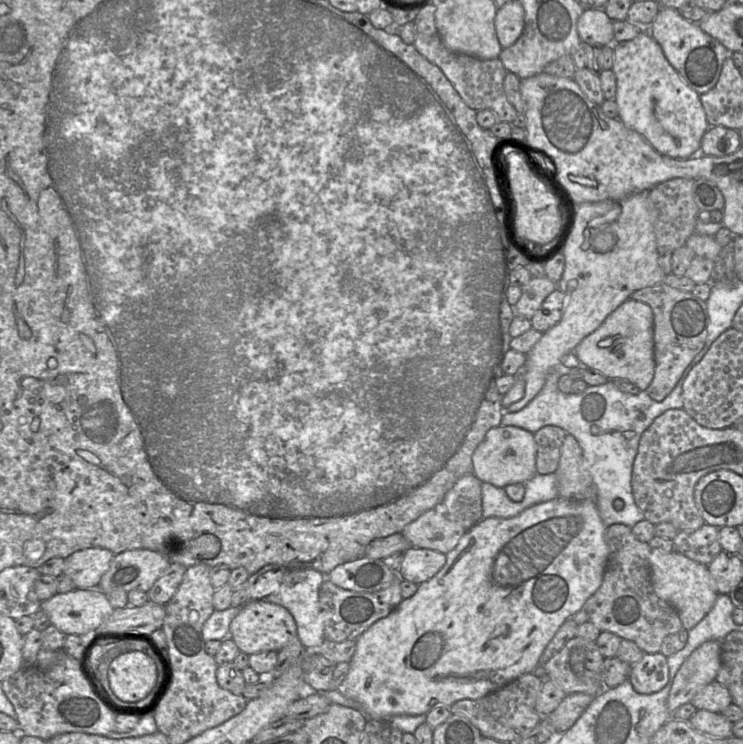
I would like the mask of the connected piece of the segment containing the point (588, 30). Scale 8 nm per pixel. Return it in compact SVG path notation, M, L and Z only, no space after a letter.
M585 8L578 18L577 31L582 44L602 47L614 43L613 20L603 8Z

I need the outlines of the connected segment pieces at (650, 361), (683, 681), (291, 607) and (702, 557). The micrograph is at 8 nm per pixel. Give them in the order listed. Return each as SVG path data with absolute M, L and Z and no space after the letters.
M628 298L575 347L574 353L584 366L608 379L624 379L645 391L655 369L652 309L646 303Z
M709 640L702 643L697 649L695 649L689 657L682 663L679 670L677 671L674 682L672 684L672 688L670 690L667 706L671 713L671 717L673 713L683 704L691 702L693 697L706 685L716 680L716 676L720 669L721 664L721 651L722 651L722 641Z
M314 569L287 570L279 588L261 599L281 605L291 613L297 625L297 637L305 650L318 647L325 640L324 625L319 609L319 588L325 578L324 574Z
M707 523L692 532L678 531L672 541L673 551L706 566L722 551L719 528Z

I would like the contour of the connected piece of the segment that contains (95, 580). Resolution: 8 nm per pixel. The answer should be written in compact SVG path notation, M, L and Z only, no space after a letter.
M100 547L76 551L65 559L63 574L72 579L77 589L97 588L114 556Z

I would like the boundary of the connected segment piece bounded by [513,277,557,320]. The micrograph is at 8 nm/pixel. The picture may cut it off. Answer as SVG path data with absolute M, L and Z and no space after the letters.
M547 277L532 278L521 288L521 296L514 308L515 316L530 320L546 297L557 289L557 283Z

